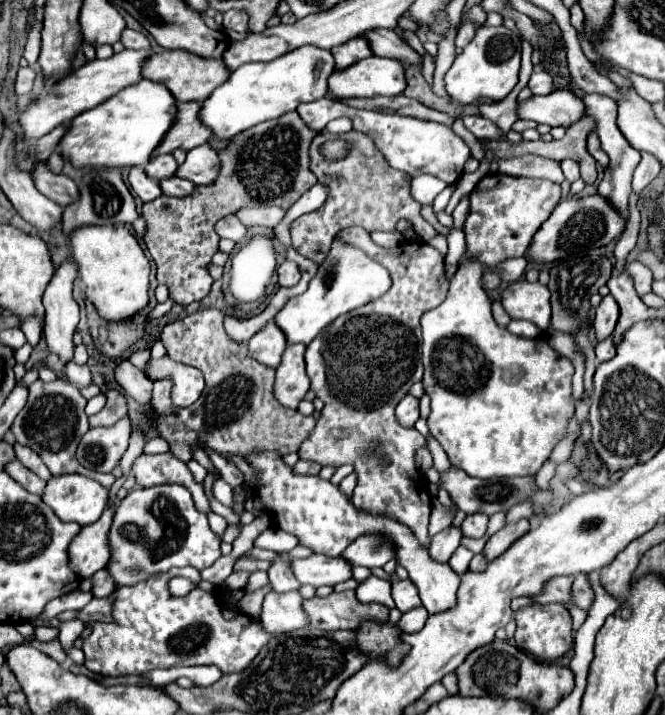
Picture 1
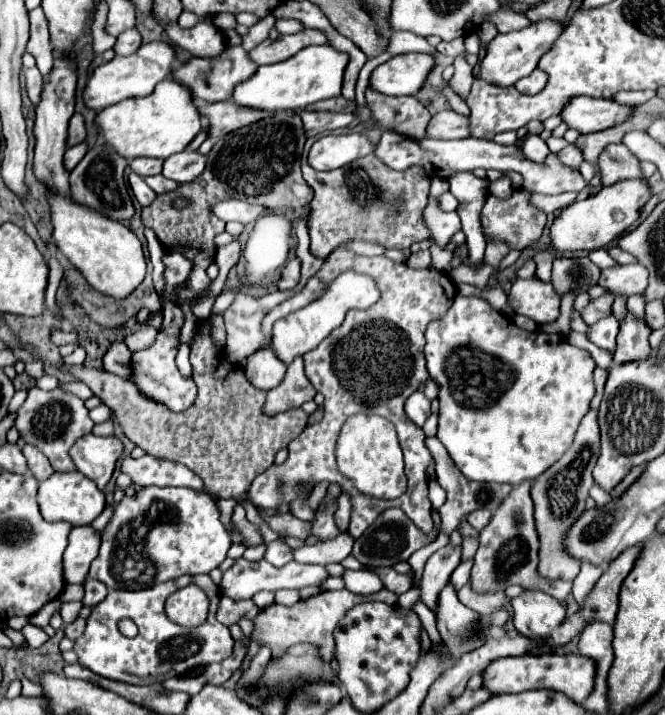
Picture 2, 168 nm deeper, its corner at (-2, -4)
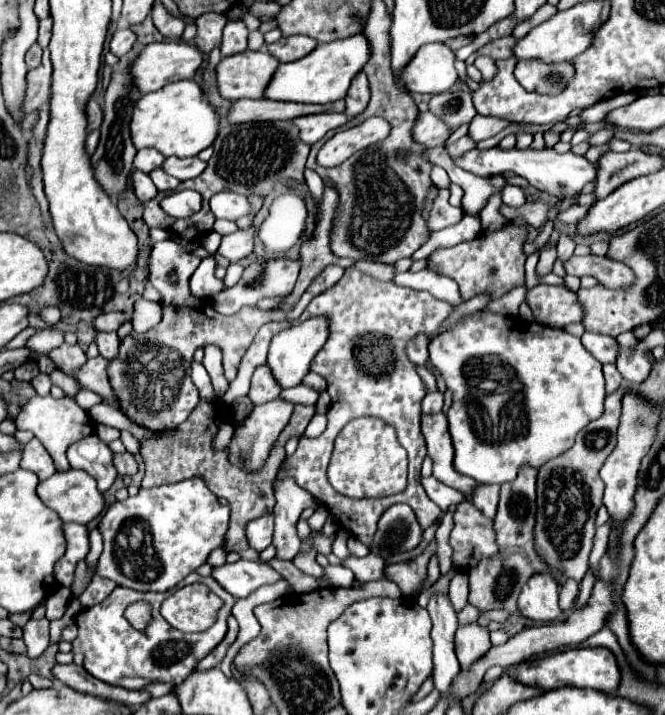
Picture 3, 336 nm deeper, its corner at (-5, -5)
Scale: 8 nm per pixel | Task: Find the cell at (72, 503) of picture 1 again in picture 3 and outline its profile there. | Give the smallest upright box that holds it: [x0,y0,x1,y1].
[37,470,105,524]

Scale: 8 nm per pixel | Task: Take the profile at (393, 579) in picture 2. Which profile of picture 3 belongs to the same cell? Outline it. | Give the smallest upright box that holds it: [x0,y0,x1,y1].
[341,554,385,582]

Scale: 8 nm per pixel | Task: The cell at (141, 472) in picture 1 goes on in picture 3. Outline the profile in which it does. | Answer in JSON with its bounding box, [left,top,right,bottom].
[113,452,137,476]

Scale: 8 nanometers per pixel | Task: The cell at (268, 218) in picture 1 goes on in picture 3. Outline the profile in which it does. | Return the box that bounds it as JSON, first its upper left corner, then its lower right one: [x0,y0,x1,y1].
[211,192,249,220]

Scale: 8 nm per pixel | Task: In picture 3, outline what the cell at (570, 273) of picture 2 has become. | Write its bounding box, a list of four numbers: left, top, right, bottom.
[557,234,577,262]

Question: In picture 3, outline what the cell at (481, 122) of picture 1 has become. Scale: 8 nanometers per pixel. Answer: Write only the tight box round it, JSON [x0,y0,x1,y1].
[411,112,451,146]

